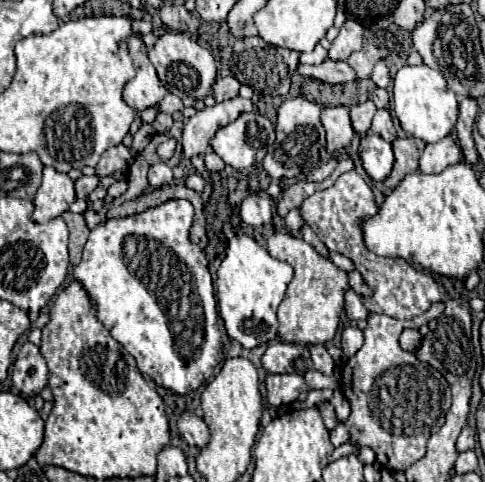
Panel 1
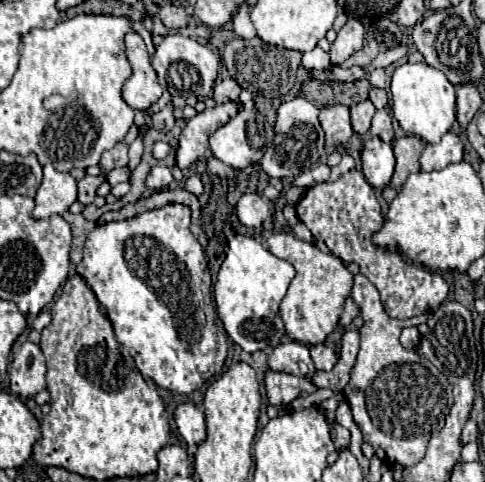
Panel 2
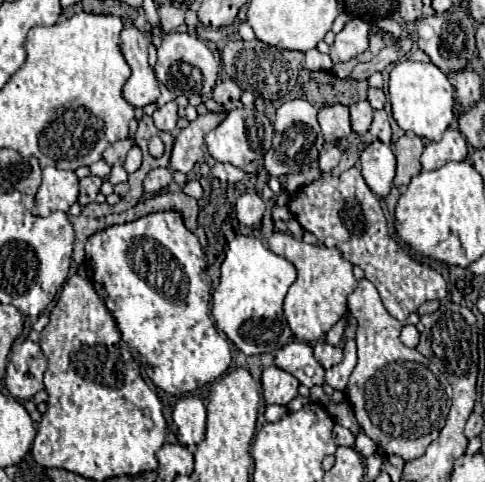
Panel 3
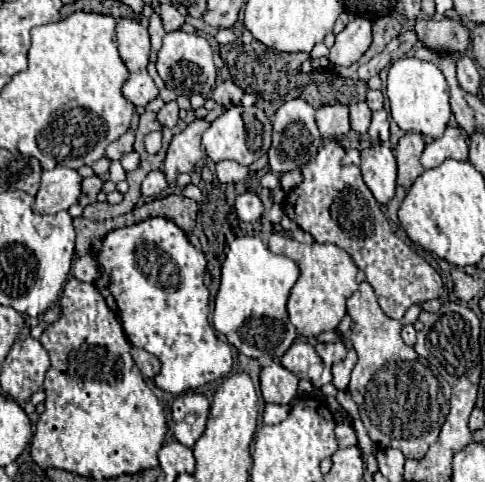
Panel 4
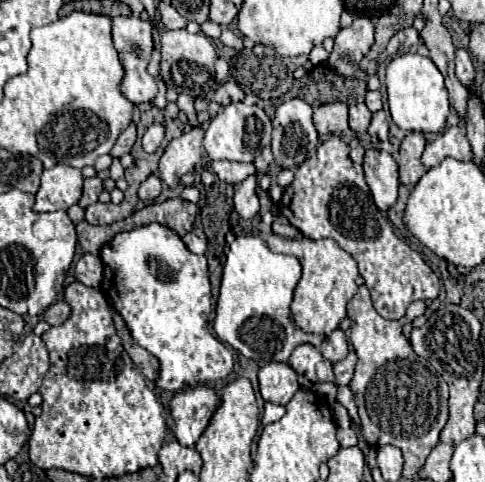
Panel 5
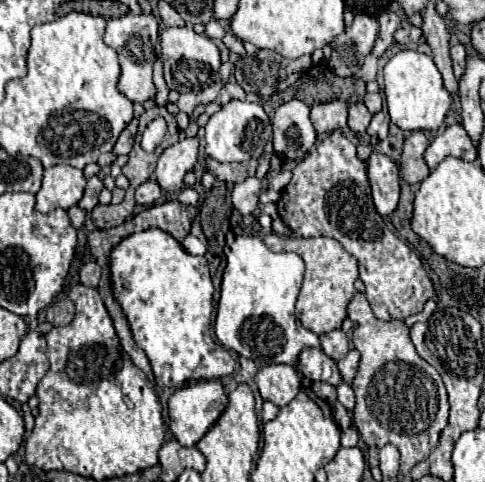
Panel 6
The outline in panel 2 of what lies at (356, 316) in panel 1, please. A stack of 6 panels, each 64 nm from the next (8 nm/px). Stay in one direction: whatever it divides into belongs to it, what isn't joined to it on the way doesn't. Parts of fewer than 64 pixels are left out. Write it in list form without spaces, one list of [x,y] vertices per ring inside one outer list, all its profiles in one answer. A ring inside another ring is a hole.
[[[348,298],[348,302],[346,302],[346,306],[344,306],[344,312],[342,312],[342,320],[340,320],[340,328],[342,330],[346,330],[348,326],[350,326],[350,322],[354,320],[358,316],[358,308],[356,308],[356,304],[352,302],[352,298]]]

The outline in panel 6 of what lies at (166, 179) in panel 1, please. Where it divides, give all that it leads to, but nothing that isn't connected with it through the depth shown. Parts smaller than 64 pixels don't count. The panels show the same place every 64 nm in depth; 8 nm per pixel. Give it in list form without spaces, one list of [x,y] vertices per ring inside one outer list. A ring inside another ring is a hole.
[[[154,180],[144,182],[140,188],[136,188],[136,204],[138,206],[150,206],[160,198],[160,186]]]

